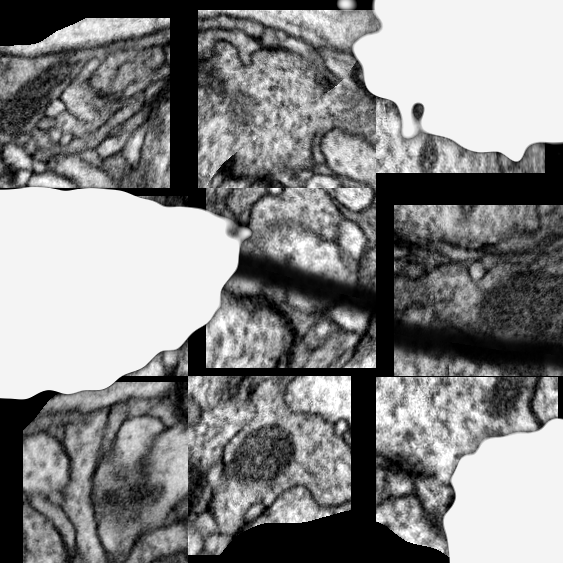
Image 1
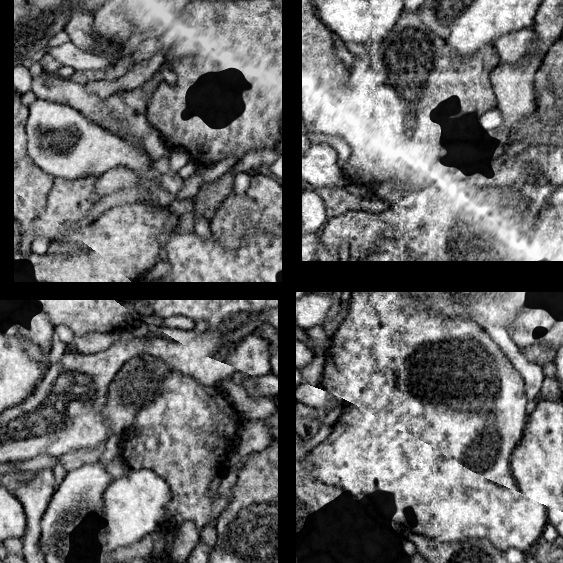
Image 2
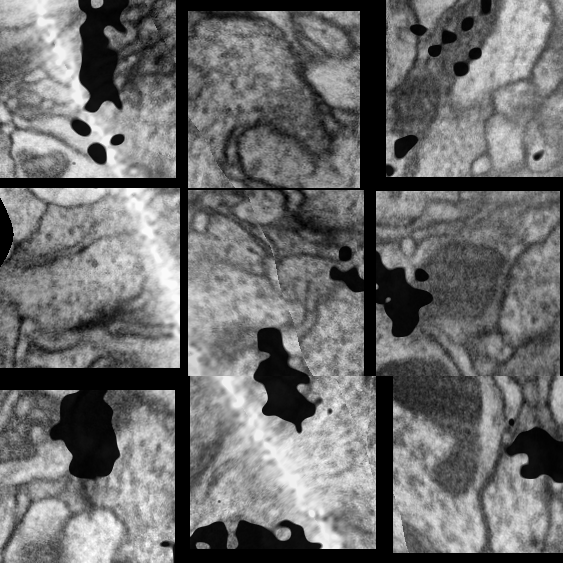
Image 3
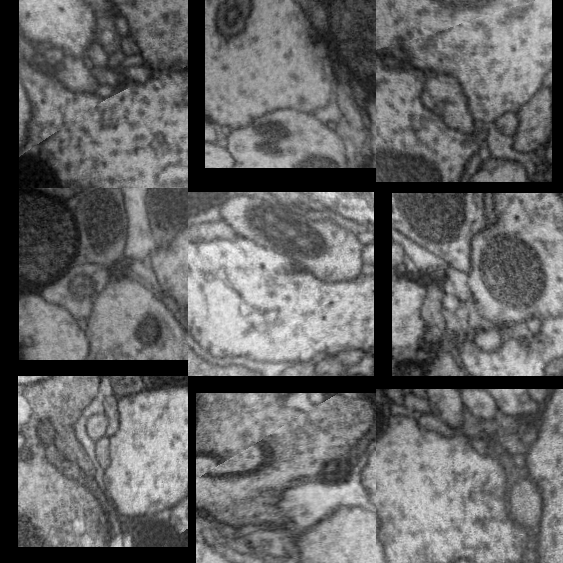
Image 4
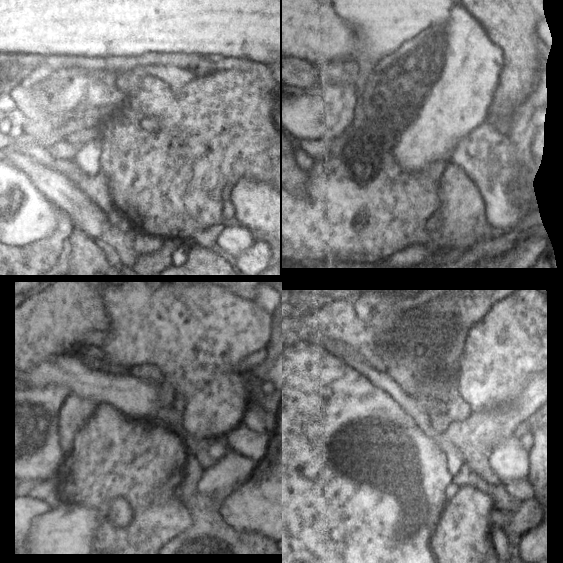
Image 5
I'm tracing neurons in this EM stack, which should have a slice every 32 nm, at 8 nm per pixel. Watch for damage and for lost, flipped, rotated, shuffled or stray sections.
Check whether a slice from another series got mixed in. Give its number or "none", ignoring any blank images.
4

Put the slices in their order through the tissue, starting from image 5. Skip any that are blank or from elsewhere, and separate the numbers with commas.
5, 1, 3, 2

